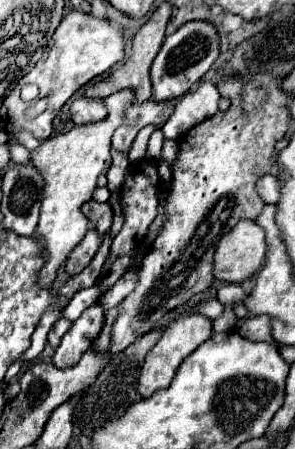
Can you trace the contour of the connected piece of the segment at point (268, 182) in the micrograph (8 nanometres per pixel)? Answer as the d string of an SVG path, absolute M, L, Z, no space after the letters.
M265 175L261 183L257 183L257 193L265 203L277 203L279 201L279 181L275 175Z

